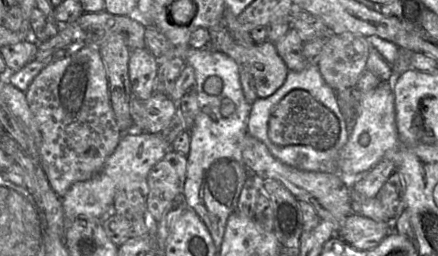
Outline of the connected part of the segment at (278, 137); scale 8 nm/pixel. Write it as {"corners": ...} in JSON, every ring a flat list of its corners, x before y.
{"corners":[[294,89,286,94,274,107,268,123,268,137,276,145,306,145,318,150,333,147,340,135,336,118,309,92]]}

